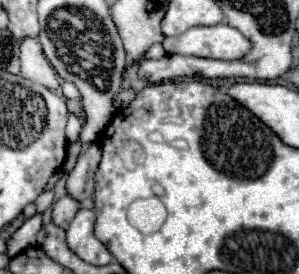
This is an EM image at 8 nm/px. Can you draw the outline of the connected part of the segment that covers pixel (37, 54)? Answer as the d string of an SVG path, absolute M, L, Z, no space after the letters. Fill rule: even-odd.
M37 38L21 40L21 76L51 90L59 88L59 76L55 68L51 68L49 60L43 56L43 48L39 48Z

